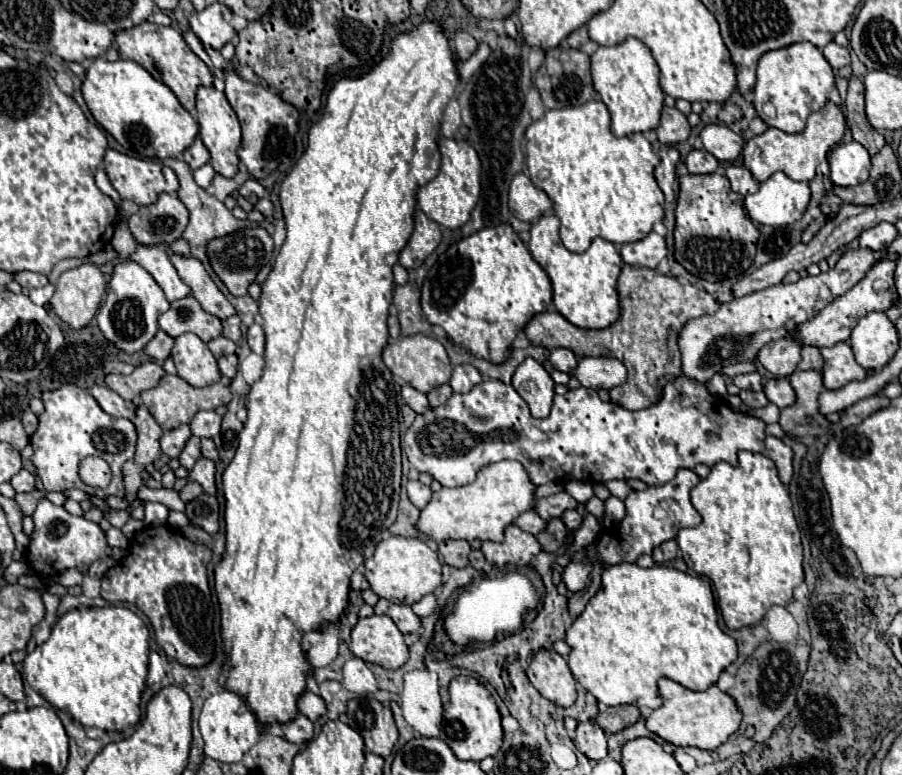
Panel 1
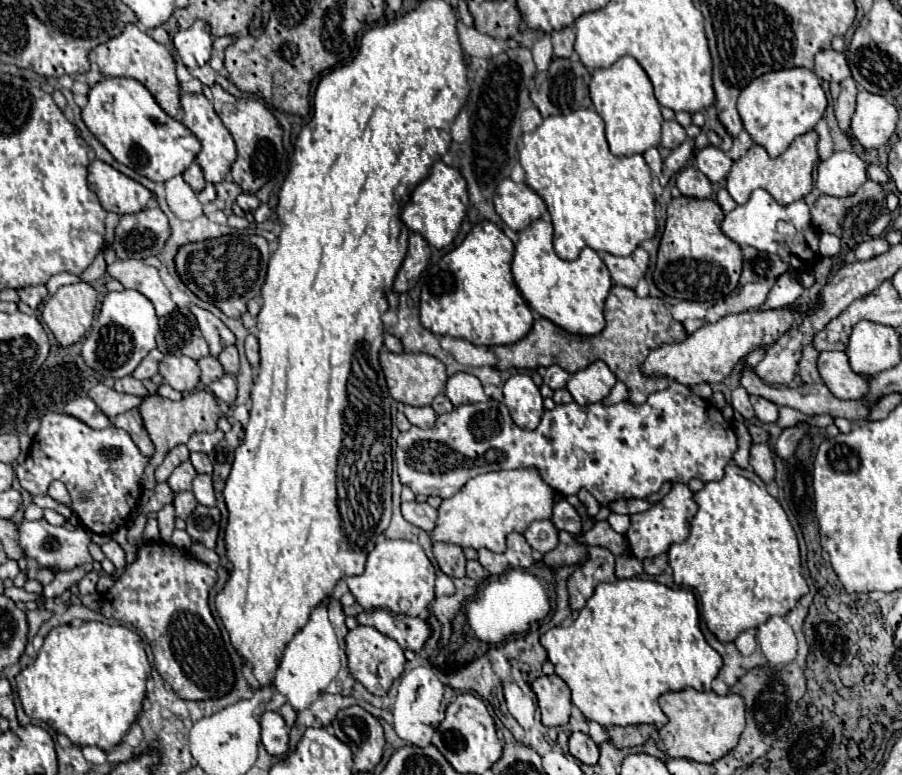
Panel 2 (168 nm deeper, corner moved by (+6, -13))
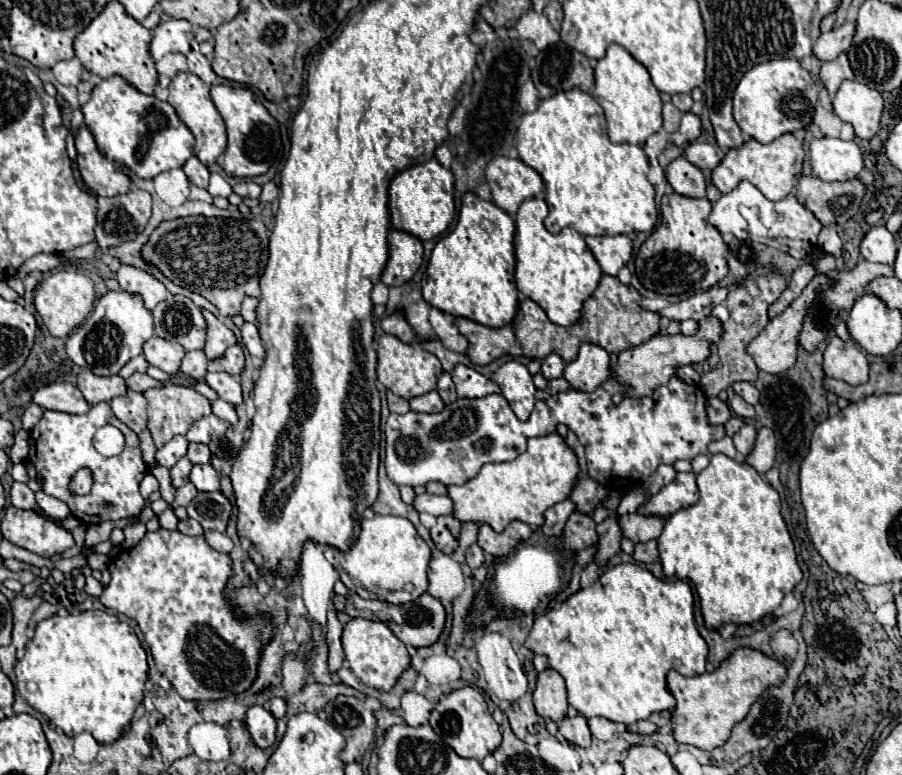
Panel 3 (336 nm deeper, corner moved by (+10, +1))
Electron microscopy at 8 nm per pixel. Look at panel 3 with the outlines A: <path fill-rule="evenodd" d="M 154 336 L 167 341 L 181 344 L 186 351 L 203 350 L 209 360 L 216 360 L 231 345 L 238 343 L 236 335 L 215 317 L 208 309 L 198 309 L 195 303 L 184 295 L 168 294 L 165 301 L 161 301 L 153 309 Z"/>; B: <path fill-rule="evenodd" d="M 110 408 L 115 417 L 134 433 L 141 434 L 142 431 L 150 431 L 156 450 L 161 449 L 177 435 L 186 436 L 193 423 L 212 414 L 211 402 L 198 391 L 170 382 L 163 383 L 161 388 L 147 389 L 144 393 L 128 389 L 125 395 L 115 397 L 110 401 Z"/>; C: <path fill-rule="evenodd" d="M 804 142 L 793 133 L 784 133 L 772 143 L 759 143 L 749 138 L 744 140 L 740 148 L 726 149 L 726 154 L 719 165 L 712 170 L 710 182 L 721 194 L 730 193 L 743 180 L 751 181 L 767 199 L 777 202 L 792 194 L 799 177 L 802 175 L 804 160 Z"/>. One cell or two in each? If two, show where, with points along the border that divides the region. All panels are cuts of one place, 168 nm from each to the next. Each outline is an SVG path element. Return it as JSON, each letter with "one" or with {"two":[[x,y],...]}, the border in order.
{"A":{"two":[[200,309],[205,323],[203,349]]},"B":{"two":[[142,393],[146,401],[148,429]]},"C":"one"}

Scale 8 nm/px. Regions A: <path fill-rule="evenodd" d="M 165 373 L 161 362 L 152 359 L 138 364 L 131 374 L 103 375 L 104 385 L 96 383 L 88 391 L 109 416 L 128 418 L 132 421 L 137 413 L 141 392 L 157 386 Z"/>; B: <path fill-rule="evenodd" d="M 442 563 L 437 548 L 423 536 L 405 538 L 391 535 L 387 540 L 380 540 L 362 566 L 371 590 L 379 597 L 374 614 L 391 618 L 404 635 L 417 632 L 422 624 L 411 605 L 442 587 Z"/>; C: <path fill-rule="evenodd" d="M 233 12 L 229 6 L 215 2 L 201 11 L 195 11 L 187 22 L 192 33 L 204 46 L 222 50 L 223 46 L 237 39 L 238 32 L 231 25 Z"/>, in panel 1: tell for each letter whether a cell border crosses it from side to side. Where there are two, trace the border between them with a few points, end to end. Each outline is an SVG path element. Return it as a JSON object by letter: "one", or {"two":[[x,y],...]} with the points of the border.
{"A":{"two":[[104,385],[116,391],[125,399],[131,399],[136,402]]},"B":{"two":[[379,597],[384,597],[394,603],[403,603],[410,606]]},"C":"one"}

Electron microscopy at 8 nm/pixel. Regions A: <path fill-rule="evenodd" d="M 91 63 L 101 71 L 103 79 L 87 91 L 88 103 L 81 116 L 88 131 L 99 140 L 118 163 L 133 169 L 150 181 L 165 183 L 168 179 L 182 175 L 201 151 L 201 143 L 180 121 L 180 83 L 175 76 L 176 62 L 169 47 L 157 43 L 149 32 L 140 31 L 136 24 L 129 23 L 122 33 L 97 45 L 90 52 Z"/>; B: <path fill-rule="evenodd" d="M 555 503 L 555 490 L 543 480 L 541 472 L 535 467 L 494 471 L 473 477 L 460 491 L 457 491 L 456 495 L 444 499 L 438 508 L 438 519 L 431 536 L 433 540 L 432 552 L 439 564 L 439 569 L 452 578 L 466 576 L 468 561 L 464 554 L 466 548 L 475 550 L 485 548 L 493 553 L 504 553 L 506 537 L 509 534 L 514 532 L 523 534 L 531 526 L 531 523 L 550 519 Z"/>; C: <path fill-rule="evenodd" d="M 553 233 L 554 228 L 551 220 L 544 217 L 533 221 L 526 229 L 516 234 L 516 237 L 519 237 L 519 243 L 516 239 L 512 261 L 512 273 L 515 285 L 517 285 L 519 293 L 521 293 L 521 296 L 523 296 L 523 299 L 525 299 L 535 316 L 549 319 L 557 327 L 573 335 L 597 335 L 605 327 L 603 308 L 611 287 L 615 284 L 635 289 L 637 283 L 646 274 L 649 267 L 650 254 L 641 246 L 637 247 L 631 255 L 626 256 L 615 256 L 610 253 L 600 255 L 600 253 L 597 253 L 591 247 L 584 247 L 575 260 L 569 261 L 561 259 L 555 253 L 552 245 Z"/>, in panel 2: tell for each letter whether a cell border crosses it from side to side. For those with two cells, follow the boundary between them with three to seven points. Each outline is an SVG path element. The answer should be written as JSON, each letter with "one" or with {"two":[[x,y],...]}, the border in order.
{"A":{"two":[[103,78],[113,76],[134,78],[148,90],[152,98],[170,116],[178,117]]},"B":{"two":[[433,541],[449,542],[464,549]]},"C":{"two":[[601,255],[610,279],[614,283]]}}

